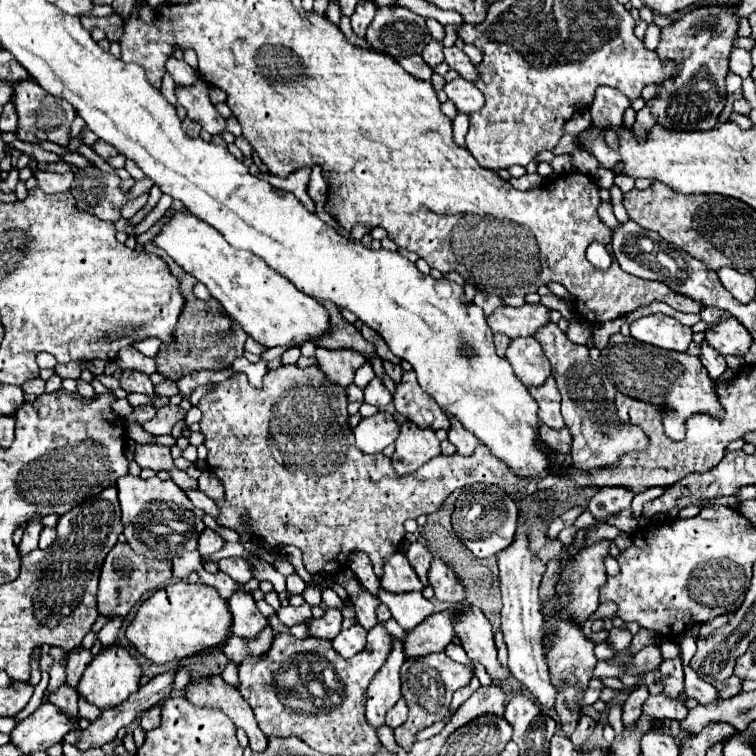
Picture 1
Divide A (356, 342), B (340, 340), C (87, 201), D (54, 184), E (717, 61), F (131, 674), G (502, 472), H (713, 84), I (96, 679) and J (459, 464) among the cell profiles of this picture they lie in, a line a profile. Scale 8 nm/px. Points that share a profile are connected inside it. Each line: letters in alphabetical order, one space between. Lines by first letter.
A B
C
D
E H
F I
G J

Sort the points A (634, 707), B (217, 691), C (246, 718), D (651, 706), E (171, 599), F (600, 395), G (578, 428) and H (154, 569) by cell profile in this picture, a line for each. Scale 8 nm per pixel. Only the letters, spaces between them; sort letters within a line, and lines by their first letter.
A
B C
D
E
F G
H

